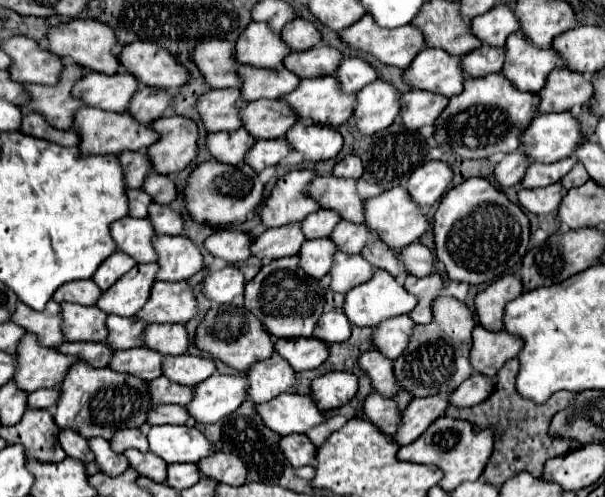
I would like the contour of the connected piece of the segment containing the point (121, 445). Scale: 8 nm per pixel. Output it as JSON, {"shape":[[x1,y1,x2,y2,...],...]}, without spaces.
{"shape":[[124,429,124,431,118,431,114,435,114,441,110,441,112,449,116,453,124,453,126,449,138,449,142,453,148,451,148,439,146,435,140,431,140,429]]}

